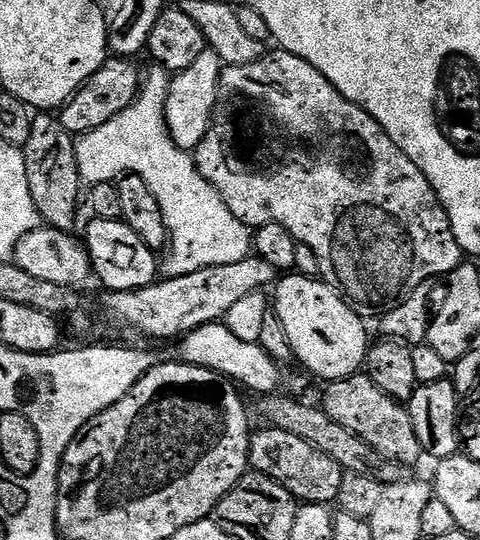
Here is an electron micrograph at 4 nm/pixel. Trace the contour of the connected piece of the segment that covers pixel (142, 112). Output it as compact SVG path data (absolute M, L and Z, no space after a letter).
M151 66L142 77L137 98L117 118L97 126L97 130L83 133L75 141L79 179L84 185L110 184L125 176L140 176L153 190L153 198L161 206L165 218L169 251L167 261L161 264L168 277L193 274L209 266L241 262L252 255L253 232L225 206L221 194L197 170L194 159L174 160L151 152L151 140L170 141L169 126L165 118L165 102L169 98L172 73Z

